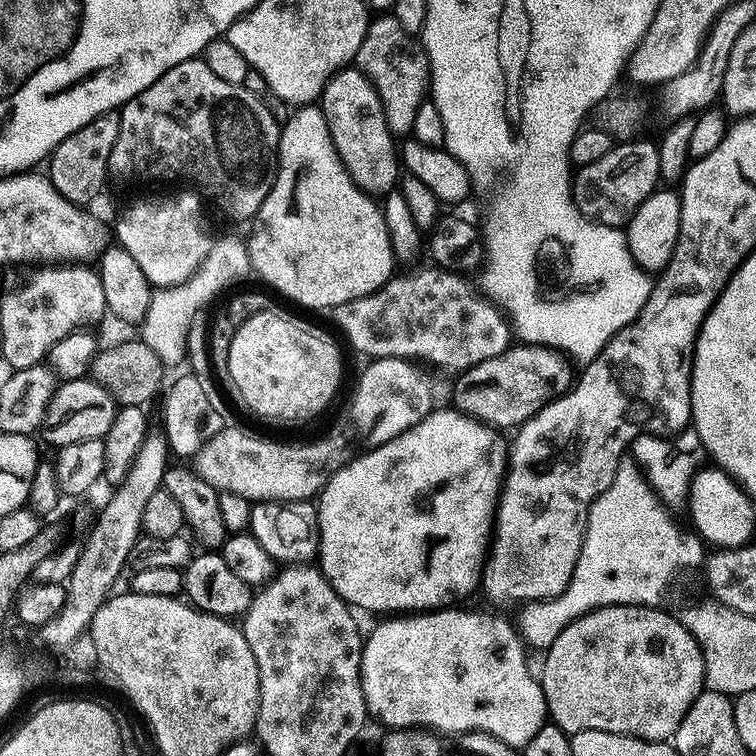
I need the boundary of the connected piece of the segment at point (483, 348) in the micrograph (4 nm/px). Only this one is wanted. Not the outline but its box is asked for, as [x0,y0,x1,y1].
[332,266,512,374]

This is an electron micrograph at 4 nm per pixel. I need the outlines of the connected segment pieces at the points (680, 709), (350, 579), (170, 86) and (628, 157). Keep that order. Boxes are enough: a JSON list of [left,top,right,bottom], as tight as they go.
[[538,604,705,742],[315,406,509,614],[108,58,281,220],[572,138,660,228]]

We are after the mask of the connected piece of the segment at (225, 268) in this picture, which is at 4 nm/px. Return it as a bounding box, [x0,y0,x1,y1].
[138,236,253,366]

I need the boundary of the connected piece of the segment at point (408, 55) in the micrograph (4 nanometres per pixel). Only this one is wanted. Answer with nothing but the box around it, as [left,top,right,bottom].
[354,14,430,138]

